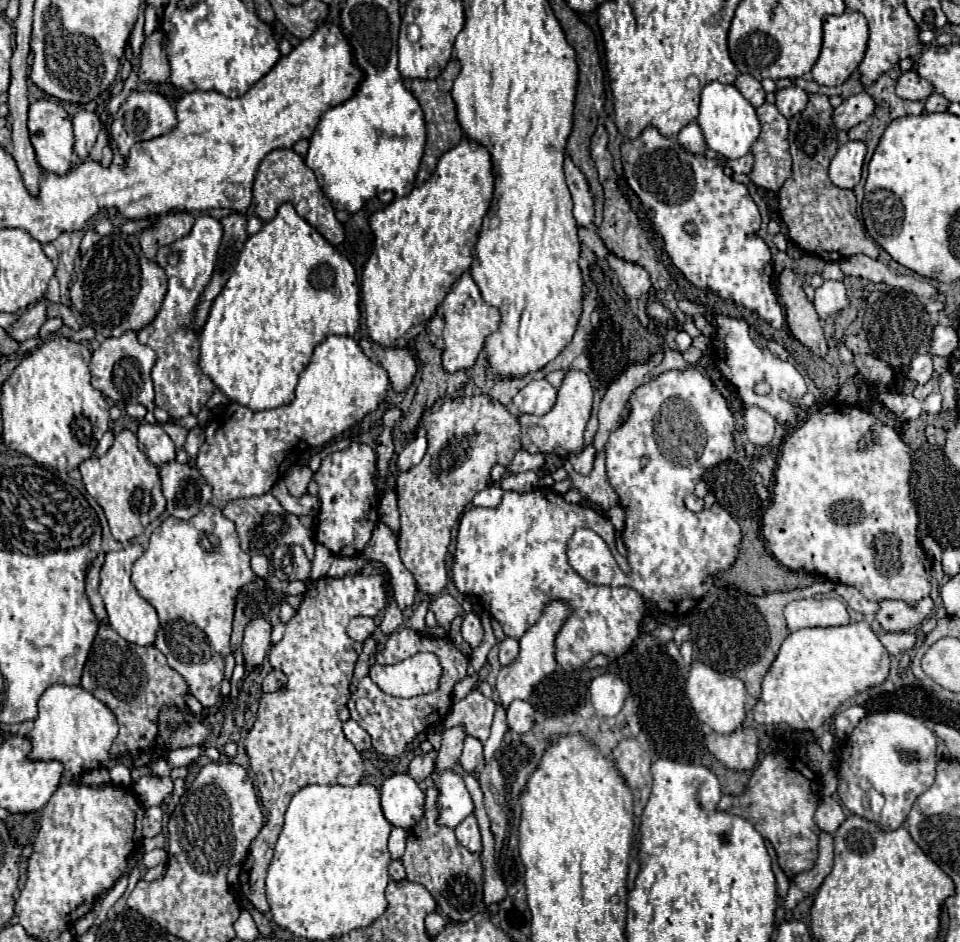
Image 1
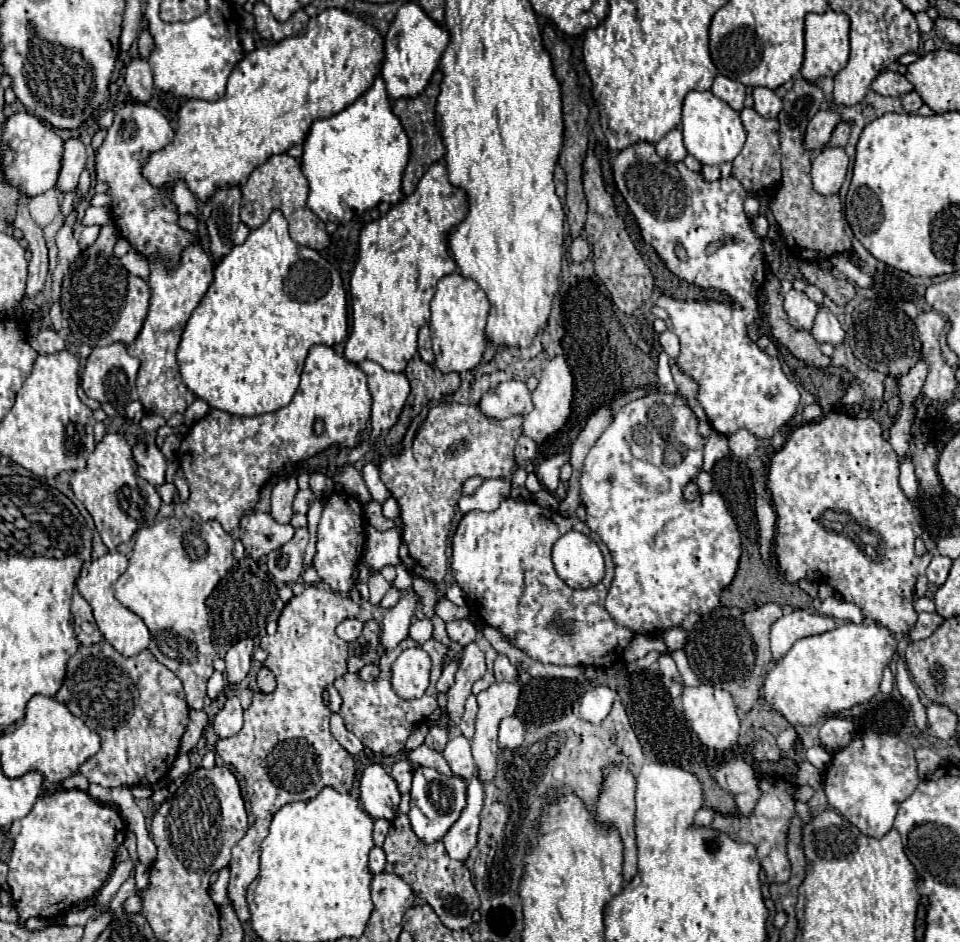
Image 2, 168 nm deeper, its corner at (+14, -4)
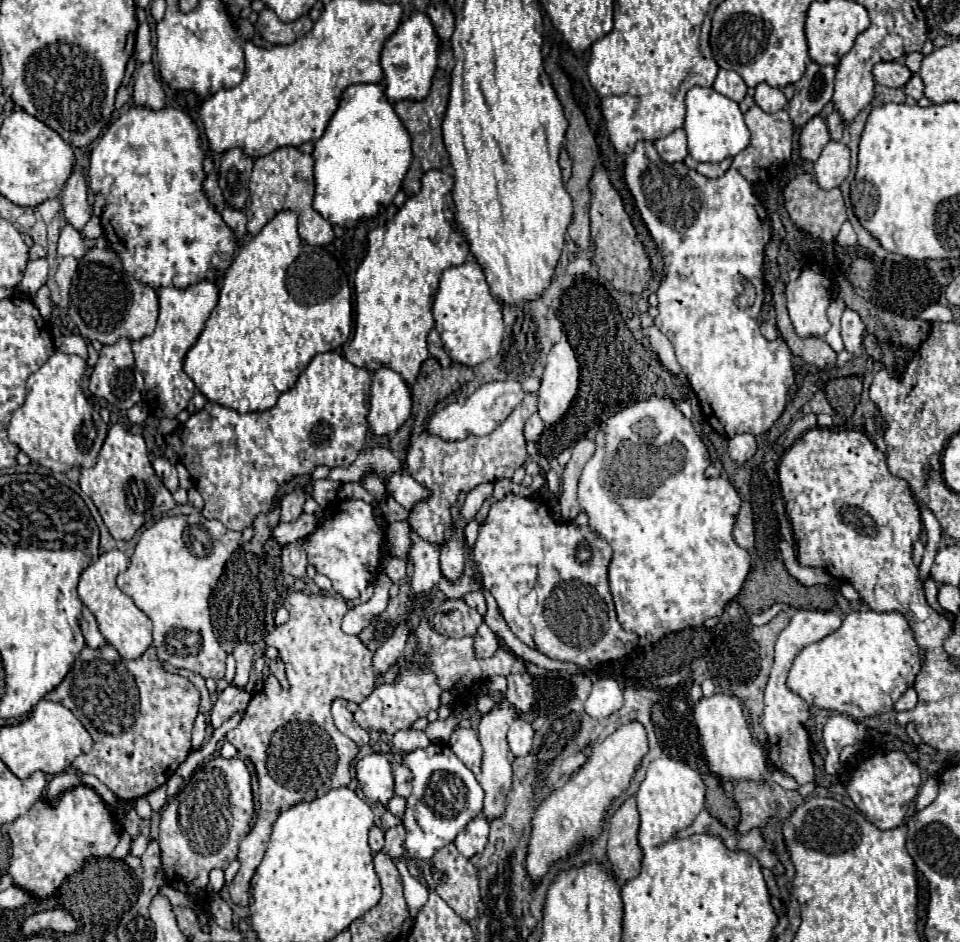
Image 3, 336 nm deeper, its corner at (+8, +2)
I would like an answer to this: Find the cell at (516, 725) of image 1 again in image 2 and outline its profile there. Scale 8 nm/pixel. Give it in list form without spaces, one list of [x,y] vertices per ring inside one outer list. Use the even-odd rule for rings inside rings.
[[[508,716],[500,722],[498,742],[504,748],[518,748],[524,740],[524,726],[516,716]]]

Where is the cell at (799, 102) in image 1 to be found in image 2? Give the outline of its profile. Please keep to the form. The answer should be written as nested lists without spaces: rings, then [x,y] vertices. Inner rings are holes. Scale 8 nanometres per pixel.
[[[754,88],[754,110],[764,118],[776,118],[782,110],[782,100],[770,88]]]

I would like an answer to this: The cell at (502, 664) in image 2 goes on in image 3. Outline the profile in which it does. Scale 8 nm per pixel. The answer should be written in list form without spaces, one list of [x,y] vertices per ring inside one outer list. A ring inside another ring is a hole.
[[[528,672],[508,676],[506,700],[520,712],[532,712],[536,704],[536,694],[532,688],[532,676]]]

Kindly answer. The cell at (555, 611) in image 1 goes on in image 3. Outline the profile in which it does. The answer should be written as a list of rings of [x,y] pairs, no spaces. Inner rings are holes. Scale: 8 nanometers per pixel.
[[[502,700],[494,710],[490,710],[486,716],[482,716],[480,726],[478,726],[478,736],[480,736],[480,744],[484,748],[484,760],[482,760],[482,774],[480,774],[480,784],[486,792],[484,798],[484,818],[486,820],[496,820],[504,814],[506,810],[506,794],[510,792],[512,786],[512,766],[510,766],[510,748],[506,742],[506,732],[514,722],[514,708],[508,704],[508,700]]]

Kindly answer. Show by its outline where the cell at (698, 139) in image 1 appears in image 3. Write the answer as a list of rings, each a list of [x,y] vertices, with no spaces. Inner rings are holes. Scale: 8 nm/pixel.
[[[680,128],[680,130],[674,130],[672,134],[660,138],[656,144],[656,152],[660,154],[660,158],[668,164],[674,164],[674,162],[682,162],[686,156],[688,156],[688,146],[686,146],[686,132]]]

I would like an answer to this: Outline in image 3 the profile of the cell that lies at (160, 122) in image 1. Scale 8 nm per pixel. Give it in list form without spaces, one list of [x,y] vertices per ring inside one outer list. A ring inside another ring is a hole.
[[[130,106],[108,126],[106,134],[90,152],[88,186],[106,198],[100,216],[104,238],[120,256],[124,270],[154,290],[166,286],[190,288],[202,280],[220,282],[238,250],[234,230],[226,226],[202,190],[206,180],[202,160],[200,130],[188,114],[176,108],[148,110],[144,106]]]

